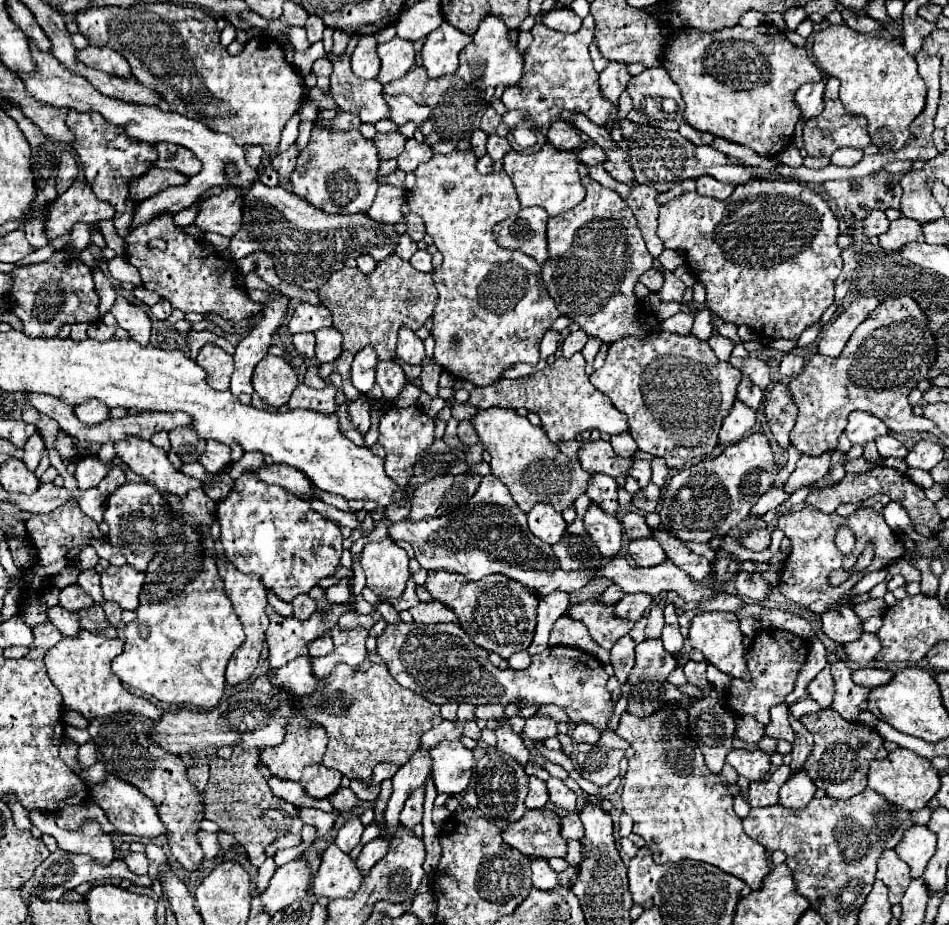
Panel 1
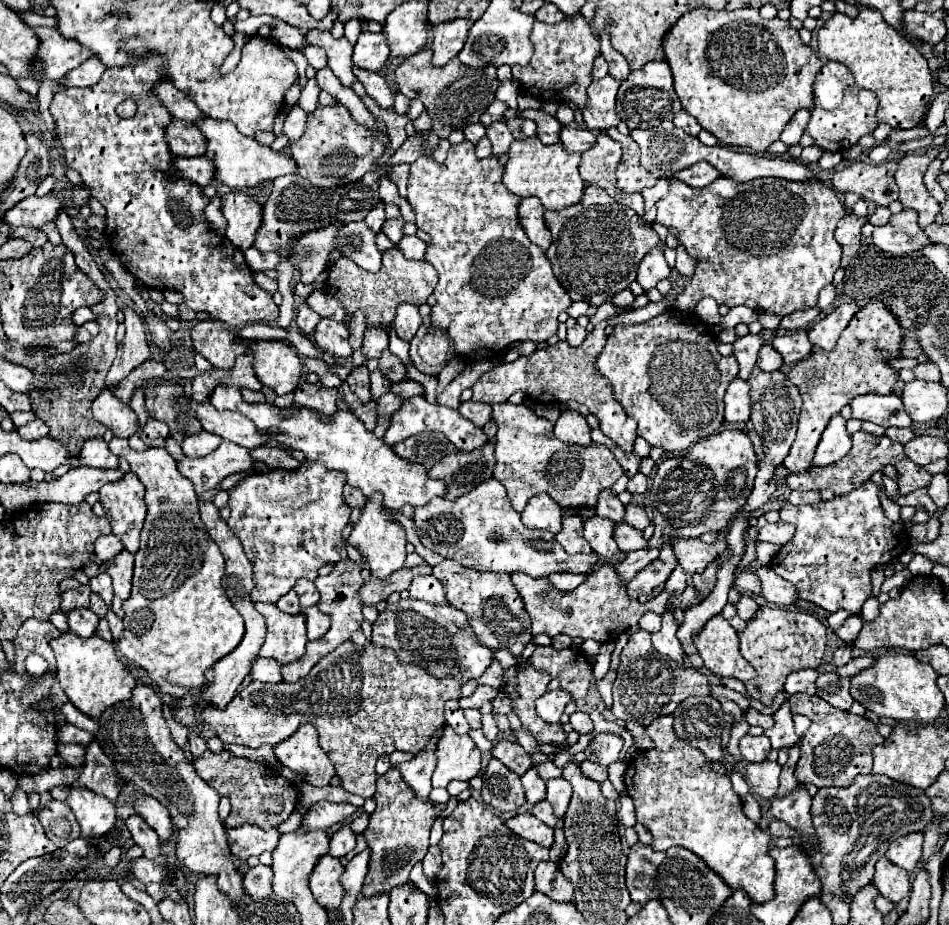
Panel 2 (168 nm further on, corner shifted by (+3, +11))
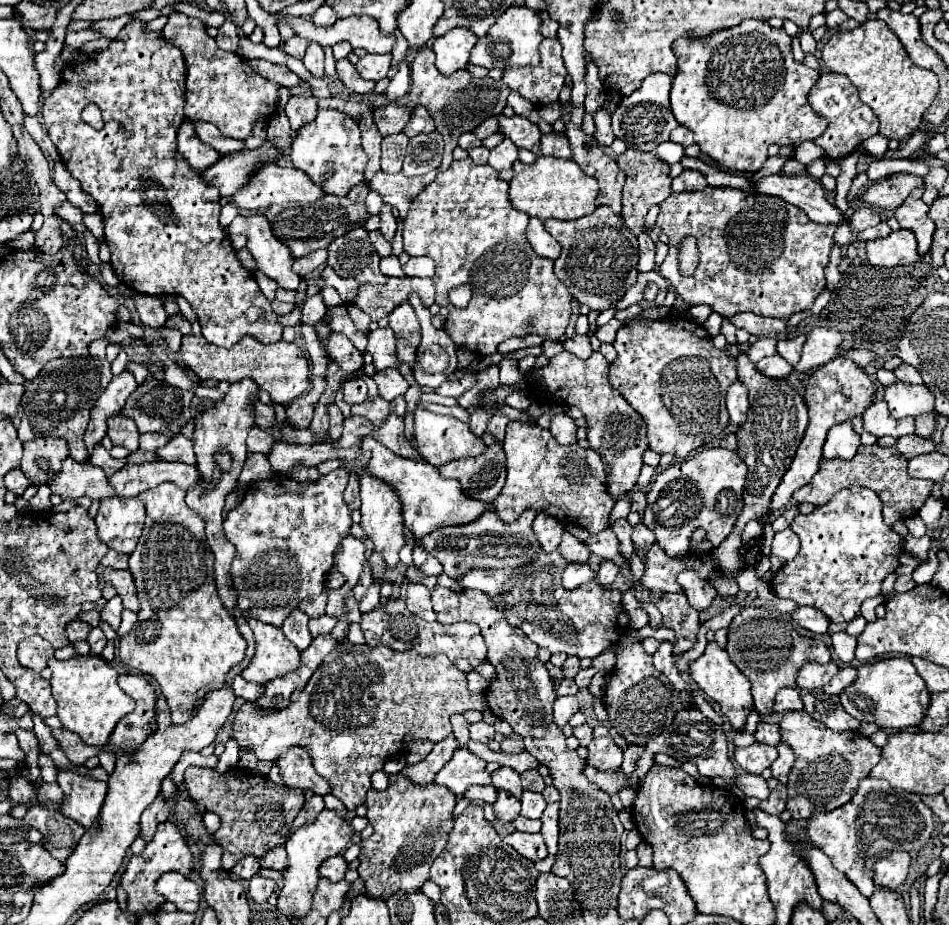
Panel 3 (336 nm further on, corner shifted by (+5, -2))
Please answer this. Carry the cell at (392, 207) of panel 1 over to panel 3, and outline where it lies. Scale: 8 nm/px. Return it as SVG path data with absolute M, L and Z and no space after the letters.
M370 231L368 235L370 235L370 241L372 241L372 245L376 247L376 251L378 251L380 257L388 257L388 255L392 253L390 243L388 243L388 241L378 233L378 231Z

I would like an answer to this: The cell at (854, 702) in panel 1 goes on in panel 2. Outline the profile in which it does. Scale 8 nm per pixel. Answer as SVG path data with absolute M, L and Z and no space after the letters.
M834 672L820 674L816 680L816 696L826 700L830 706L838 710L850 710L852 696L850 696L850 678L840 678Z

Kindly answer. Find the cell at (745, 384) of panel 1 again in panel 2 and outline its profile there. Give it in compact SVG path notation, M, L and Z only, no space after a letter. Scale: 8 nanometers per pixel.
M748 334L744 338L738 338L734 342L734 356L740 364L740 378L748 380L754 364L756 364L756 356L758 356L758 350L766 344L766 340L762 336L754 336L754 334Z

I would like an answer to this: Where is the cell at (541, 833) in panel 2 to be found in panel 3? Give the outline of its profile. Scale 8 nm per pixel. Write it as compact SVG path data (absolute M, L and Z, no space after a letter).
M514 831L510 835L504 837L504 841L508 845L512 845L520 855L524 855L526 859L530 861L540 861L548 855L548 849L546 849L546 843L542 839L540 833L520 833L520 831Z

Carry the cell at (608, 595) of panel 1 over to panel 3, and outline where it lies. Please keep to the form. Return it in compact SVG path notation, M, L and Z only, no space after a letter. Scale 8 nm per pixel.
M704 449L686 461L678 461L656 475L644 509L644 525L654 531L656 543L668 557L686 557L690 537L696 529L704 529L710 543L720 545L732 531L740 511L746 483L746 463L728 449Z

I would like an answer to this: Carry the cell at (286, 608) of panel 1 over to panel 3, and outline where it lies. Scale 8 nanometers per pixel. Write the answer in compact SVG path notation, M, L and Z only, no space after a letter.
M294 609L290 617L286 617L286 621L282 623L282 631L300 651L304 651L312 641L312 635L308 631L308 617L298 609Z

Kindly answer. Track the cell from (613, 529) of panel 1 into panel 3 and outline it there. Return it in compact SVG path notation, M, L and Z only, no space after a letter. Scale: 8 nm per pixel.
M610 561L600 563L600 569L598 569L598 583L600 585L608 587L616 579L616 575L618 575L618 567L614 563L610 563Z

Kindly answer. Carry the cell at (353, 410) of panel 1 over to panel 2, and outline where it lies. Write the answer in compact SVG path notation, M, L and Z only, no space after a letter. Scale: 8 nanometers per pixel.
M358 366L356 370L352 370L346 378L346 384L350 386L350 390L362 400L368 402L372 398L370 394L370 380L368 380L368 368L366 366Z

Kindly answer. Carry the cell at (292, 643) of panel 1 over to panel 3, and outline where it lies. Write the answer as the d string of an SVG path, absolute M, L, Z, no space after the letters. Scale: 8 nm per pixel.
M250 619L248 625L254 631L256 653L248 667L242 669L242 677L252 683L264 685L270 679L292 673L300 665L300 651L290 643L280 627L266 625L262 621Z

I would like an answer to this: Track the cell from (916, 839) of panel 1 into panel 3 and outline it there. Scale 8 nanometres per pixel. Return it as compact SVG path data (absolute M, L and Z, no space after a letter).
M894 851L894 853L886 855L884 859L880 859L874 865L874 883L888 887L888 889L898 889L906 881L910 861L912 861L912 857L908 853Z

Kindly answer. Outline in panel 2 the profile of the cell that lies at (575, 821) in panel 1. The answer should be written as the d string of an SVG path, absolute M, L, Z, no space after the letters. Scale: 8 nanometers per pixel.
M546 800L534 804L530 812L532 812L538 820L542 820L546 826L550 826L550 828L554 828L554 826L558 824L558 822L556 822L556 816L554 816L554 812L552 812L552 806L550 806Z

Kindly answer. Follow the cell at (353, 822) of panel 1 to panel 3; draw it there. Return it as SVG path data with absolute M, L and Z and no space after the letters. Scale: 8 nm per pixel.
M338 855L338 857L330 857L330 861L322 863L320 875L328 877L330 881L340 881L340 879L344 879L346 871L348 871L348 863L342 855Z

